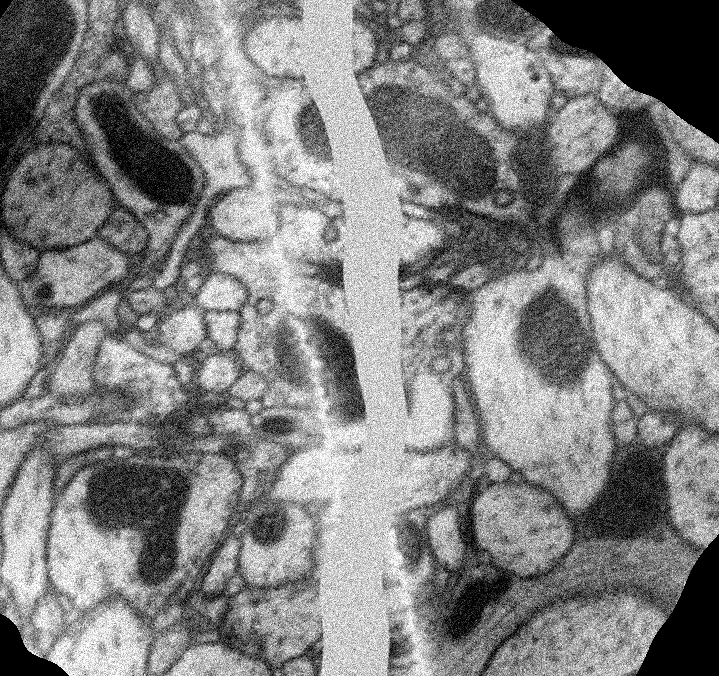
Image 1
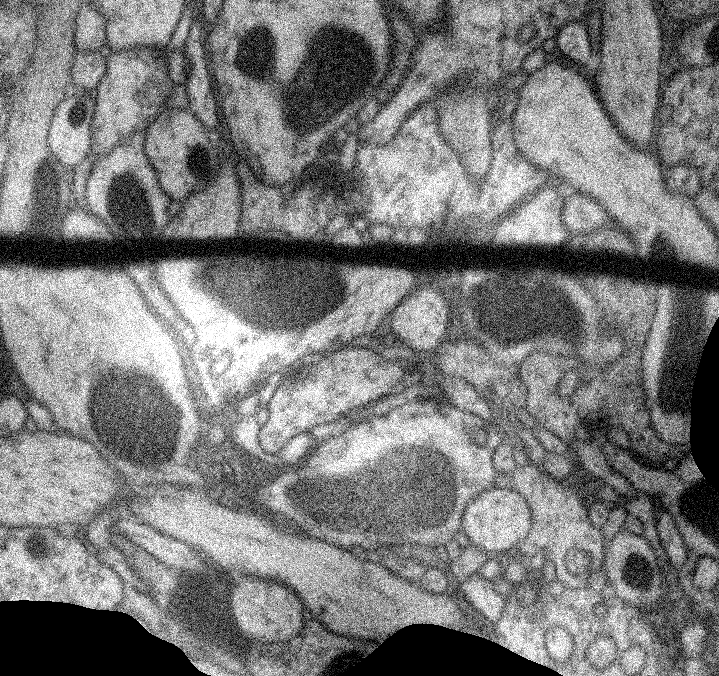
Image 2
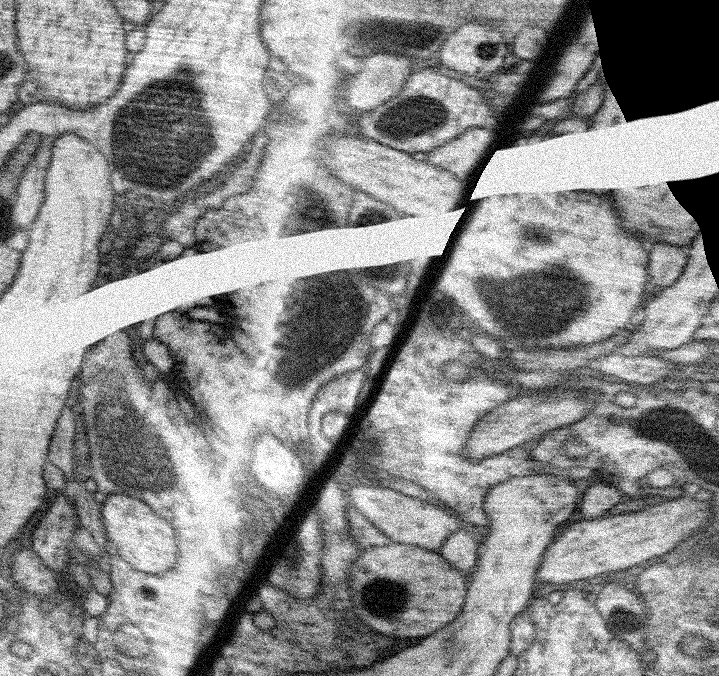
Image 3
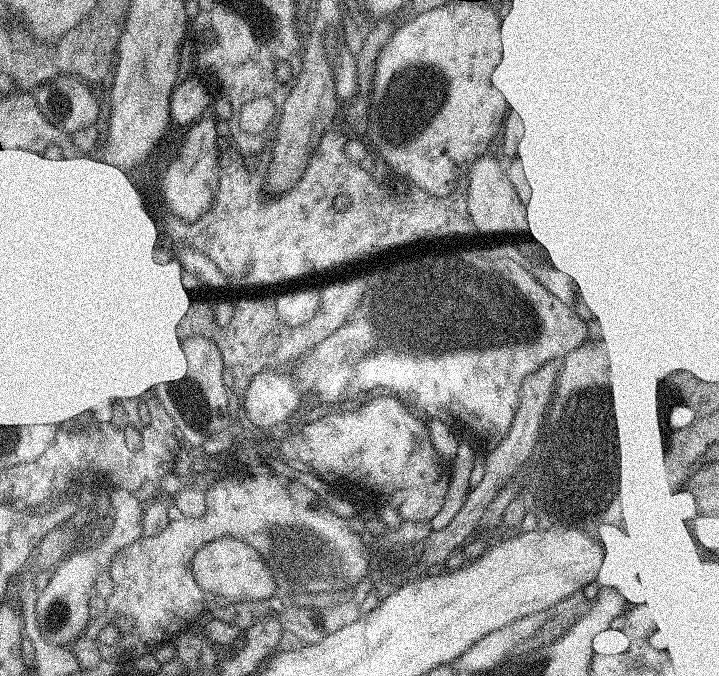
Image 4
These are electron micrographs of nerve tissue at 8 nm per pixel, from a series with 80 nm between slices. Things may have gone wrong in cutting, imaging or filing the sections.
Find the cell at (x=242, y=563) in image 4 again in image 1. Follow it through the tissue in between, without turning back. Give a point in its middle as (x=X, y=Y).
(x=282, y=45)

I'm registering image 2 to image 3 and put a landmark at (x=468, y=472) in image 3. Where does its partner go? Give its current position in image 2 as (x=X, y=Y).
(x=492, y=159)

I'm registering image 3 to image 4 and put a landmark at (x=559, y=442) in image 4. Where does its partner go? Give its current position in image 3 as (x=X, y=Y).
(x=183, y=160)

